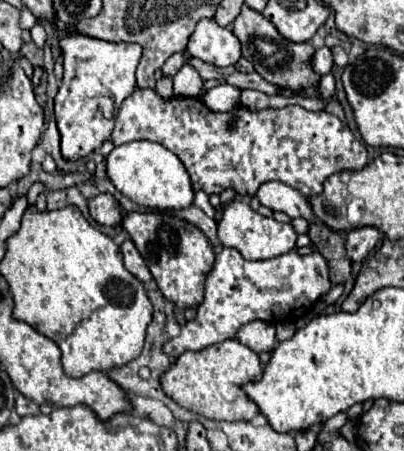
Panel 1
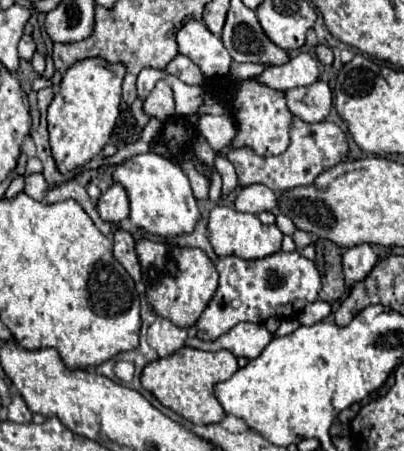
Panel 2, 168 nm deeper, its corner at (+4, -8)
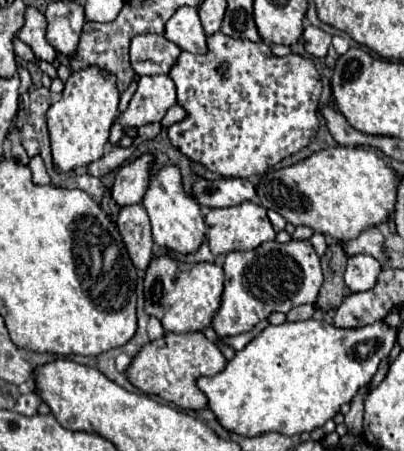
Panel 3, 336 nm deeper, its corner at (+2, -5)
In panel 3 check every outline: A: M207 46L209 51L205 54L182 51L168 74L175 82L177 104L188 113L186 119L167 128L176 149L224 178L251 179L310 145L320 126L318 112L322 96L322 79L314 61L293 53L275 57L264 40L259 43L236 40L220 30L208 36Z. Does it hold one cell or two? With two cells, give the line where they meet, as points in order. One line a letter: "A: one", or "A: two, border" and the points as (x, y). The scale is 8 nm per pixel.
A: one

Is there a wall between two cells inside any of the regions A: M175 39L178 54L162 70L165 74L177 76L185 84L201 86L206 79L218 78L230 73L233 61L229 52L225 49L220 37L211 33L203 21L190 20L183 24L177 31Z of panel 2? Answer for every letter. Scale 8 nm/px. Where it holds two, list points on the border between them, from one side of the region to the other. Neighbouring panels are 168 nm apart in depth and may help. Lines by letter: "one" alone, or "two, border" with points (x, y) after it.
A: two, border (178, 54), (186, 55), (206, 78)

